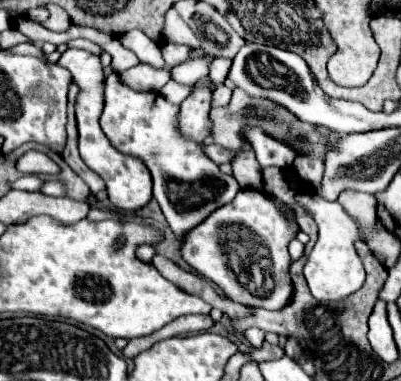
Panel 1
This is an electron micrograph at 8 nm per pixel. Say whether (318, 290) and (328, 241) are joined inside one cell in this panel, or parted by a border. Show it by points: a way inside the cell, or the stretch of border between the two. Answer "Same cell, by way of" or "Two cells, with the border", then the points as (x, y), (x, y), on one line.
Same cell, by way of (327, 266)

